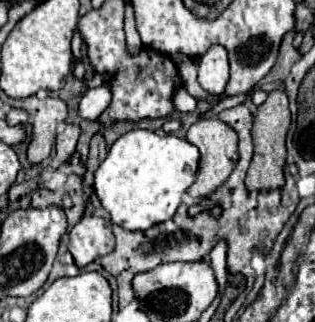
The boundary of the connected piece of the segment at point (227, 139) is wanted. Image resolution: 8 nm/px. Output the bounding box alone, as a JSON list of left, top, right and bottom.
[186,118,238,198]

